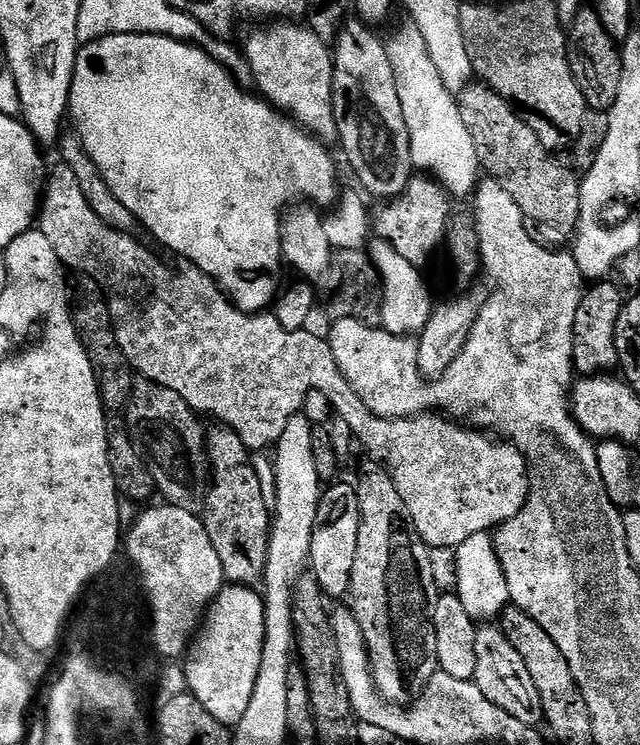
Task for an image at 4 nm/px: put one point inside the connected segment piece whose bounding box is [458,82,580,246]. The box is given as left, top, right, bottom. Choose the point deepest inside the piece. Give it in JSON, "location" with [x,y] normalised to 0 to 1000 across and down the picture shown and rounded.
{"location":[856,259]}

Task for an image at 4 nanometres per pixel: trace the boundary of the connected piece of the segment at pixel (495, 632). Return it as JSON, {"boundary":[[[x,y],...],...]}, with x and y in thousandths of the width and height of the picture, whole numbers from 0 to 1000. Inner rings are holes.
{"boundary":[[[750,840],[744,844],[744,877],[747,878],[747,894],[744,895],[742,917],[772,948],[791,953],[797,964],[809,964],[822,974],[838,977],[850,972],[850,954],[847,953],[847,937],[834,914],[828,910],[828,899],[822,899],[822,889],[809,879],[809,872],[797,867],[791,851],[784,851],[780,840]]]}

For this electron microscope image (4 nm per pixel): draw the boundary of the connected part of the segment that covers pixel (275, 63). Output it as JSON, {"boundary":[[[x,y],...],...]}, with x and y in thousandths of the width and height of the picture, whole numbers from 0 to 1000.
{"boundary":[[[425,30],[417,35],[400,35],[388,48],[388,55],[378,59],[383,81],[394,95],[394,111],[403,119],[405,128],[417,134],[427,145],[447,156],[455,156],[477,177],[494,184],[502,191],[523,189],[525,160],[522,158],[522,137],[519,136],[519,89],[520,71],[514,60],[491,46],[486,36],[469,34],[469,30]]]}

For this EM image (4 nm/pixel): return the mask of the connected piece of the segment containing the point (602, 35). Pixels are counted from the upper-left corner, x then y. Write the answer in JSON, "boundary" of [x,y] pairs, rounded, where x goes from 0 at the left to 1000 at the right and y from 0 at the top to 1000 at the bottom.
{"boundary":[[[908,9],[900,28],[886,39],[888,82],[891,94],[916,132],[920,146],[927,152],[948,152],[966,132],[966,115],[972,111],[970,60],[950,44],[947,35],[938,28],[930,9]]]}

